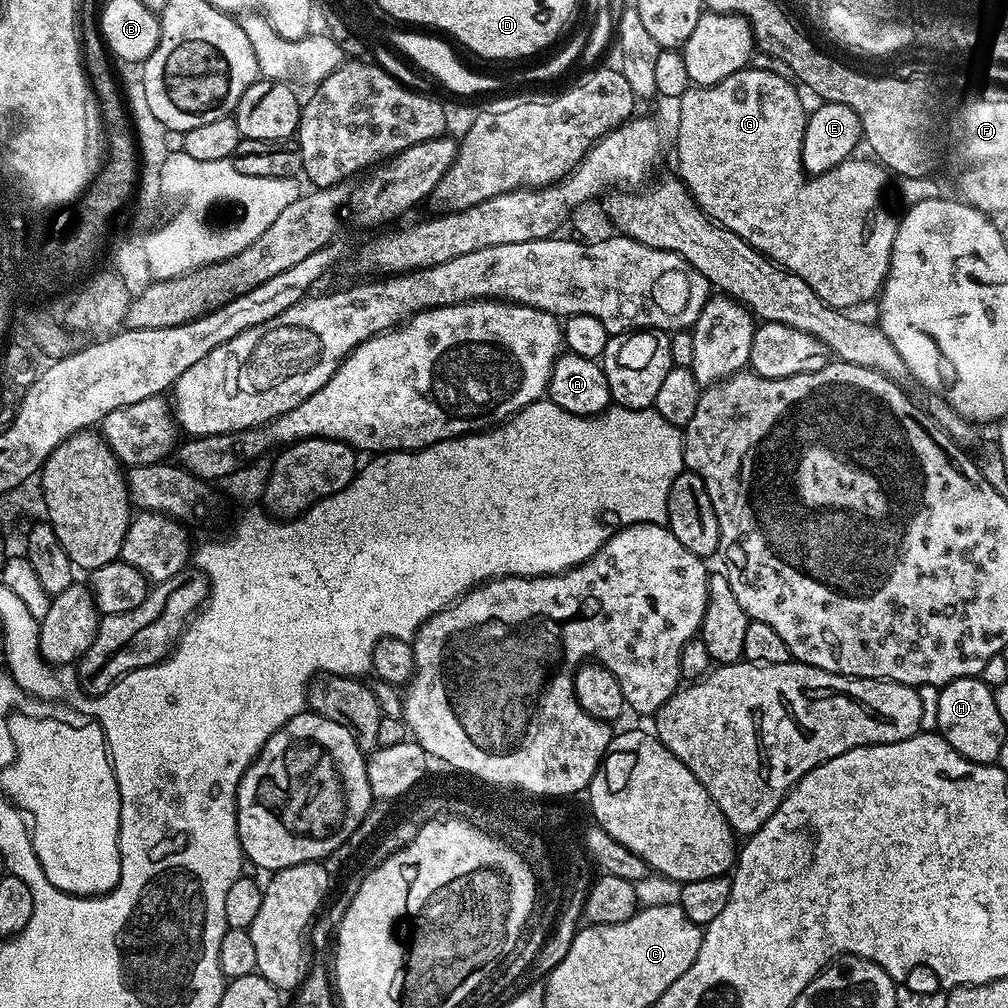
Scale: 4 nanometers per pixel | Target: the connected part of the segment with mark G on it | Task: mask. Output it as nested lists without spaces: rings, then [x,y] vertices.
[[[753,66],[738,70],[730,74],[730,78],[722,78],[722,82],[709,84],[707,86],[689,86],[680,97],[680,113],[676,116],[676,168],[679,179],[683,180],[688,188],[688,193],[696,200],[696,205],[702,211],[721,224],[726,230],[736,232],[750,247],[768,257],[774,263],[779,264],[787,272],[793,272],[818,298],[822,298],[830,306],[841,310],[856,310],[859,304],[864,304],[867,300],[875,301],[879,297],[881,290],[890,270],[892,258],[892,247],[896,237],[896,226],[898,223],[897,213],[892,213],[892,208],[888,205],[888,179],[889,173],[883,164],[875,159],[856,160],[849,158],[843,160],[834,170],[826,170],[822,174],[809,178],[802,166],[802,138],[804,137],[804,127],[808,121],[808,112],[804,104],[800,101],[800,96],[796,93],[797,85],[791,79],[780,76],[770,69],[760,69]]]

